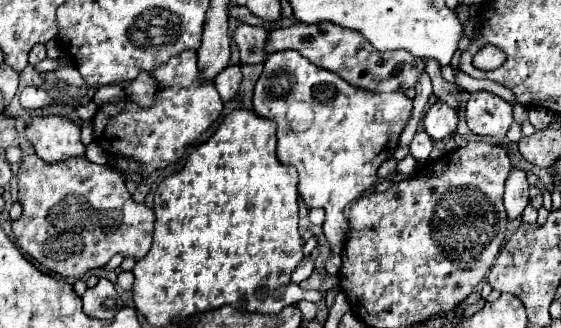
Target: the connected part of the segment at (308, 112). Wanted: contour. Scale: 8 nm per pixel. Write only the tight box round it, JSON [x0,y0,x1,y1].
[254,50,410,254]

